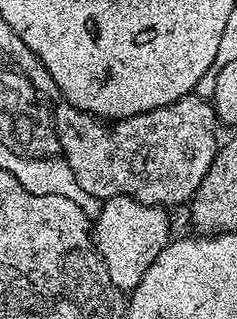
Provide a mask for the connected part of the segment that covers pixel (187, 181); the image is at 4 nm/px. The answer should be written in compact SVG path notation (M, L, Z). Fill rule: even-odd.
M188 93L165 107L114 123L72 109L66 103L60 105L53 120L59 151L77 183L81 183L90 197L106 199L113 197L113 191L127 189L127 197L129 191L137 193L131 197L142 205L172 207L182 201L183 205L190 202L221 146L221 126L215 116L215 106L195 93Z

